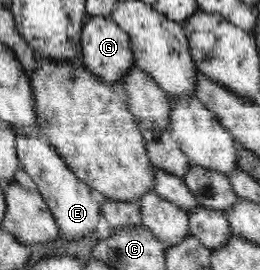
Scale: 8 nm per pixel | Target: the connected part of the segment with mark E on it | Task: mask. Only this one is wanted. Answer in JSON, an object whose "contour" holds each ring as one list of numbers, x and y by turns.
{"contour":[[16,133,17,155,20,167,30,175,37,185,42,198,52,210,64,240,82,239,96,231,98,220,102,217,102,206,92,197,87,183,80,181,67,163,54,150,49,140,42,137]]}

